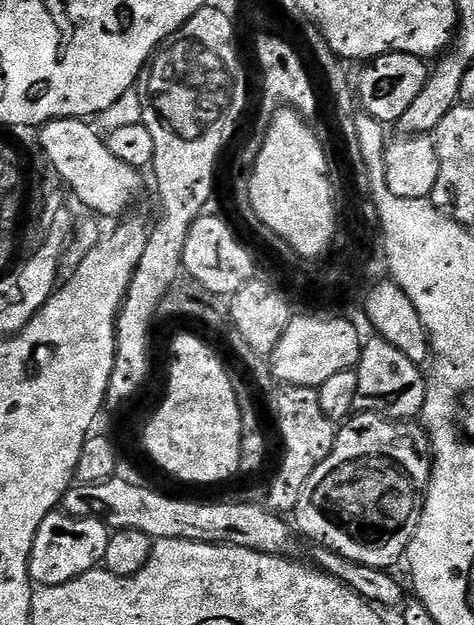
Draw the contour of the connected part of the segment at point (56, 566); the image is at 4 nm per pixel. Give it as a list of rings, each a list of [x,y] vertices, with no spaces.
[[[63,510],[52,512],[42,522],[42,526],[38,526],[38,534],[34,534],[34,546],[30,550],[28,563],[28,573],[33,585],[58,586],[97,567],[106,554],[109,535],[108,525],[94,516],[78,518]]]

